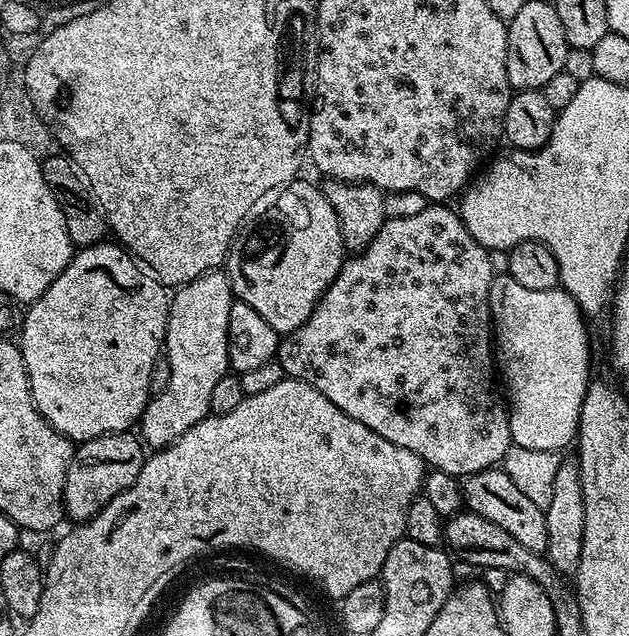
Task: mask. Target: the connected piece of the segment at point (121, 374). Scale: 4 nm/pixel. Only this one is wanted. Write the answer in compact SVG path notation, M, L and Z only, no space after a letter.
M105 239L98 245L83 246L73 256L72 262L64 268L62 275L50 283L50 287L37 301L27 306L24 315L24 327L18 334L18 348L24 366L28 372L28 390L32 392L32 401L36 404L36 410L47 419L57 431L74 443L98 439L107 433L127 433L139 422L147 407L150 394L150 371L154 371L154 363L162 356L164 348L164 336L168 326L168 306L170 304L170 293L163 281L158 280L154 272L145 261L140 261L132 256L123 245L113 243Z

